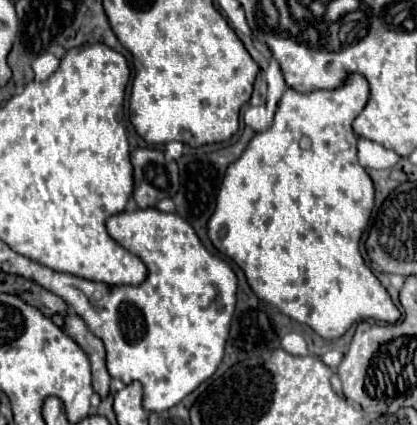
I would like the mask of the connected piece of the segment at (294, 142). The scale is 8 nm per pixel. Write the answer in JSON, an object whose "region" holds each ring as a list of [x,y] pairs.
{"region":[[[350,75],[342,87],[332,89],[332,91],[320,89],[320,91],[310,91],[310,93],[298,93],[294,89],[286,89],[282,99],[278,101],[272,127],[264,133],[256,133],[254,139],[248,143],[246,151],[240,155],[240,159],[234,161],[232,165],[228,165],[224,181],[220,185],[220,191],[218,191],[216,209],[214,209],[214,213],[208,221],[208,237],[210,237],[212,245],[220,253],[230,257],[244,271],[248,285],[252,287],[256,297],[278,307],[284,315],[288,315],[288,317],[292,317],[300,323],[310,325],[324,339],[342,337],[350,329],[350,325],[356,323],[356,321],[376,319],[376,321],[396,323],[400,319],[400,311],[392,303],[392,299],[386,293],[386,289],[382,287],[382,283],[374,277],[374,273],[368,267],[364,267],[364,259],[360,255],[360,237],[362,237],[362,231],[368,223],[368,217],[370,217],[370,211],[372,211],[372,205],[374,205],[374,185],[372,185],[372,179],[368,177],[368,173],[364,171],[364,167],[358,163],[358,157],[356,157],[358,135],[352,131],[352,121],[356,119],[356,115],[362,113],[362,109],[368,103],[368,97],[370,97],[370,87],[368,87],[368,81],[362,75]]]}

